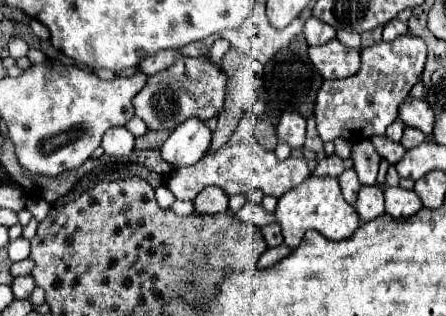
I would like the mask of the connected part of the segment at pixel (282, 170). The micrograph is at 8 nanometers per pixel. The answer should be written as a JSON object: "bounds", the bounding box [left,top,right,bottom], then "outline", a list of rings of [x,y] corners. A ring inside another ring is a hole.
{"bounds":[167,115,311,201],"outline":[[[243,115],[237,129],[233,131],[233,135],[225,145],[221,145],[217,151],[207,153],[195,165],[175,169],[167,181],[167,187],[173,191],[173,195],[181,201],[193,201],[199,191],[203,191],[209,185],[215,185],[221,187],[227,195],[235,195],[235,193],[247,195],[253,189],[261,189],[265,195],[273,195],[279,199],[281,195],[285,195],[289,189],[297,187],[301,181],[305,181],[311,175],[307,161],[303,157],[297,159],[289,157],[284,161],[277,161],[275,153],[267,151],[255,139],[253,125],[255,125],[255,117]],[[293,163],[297,163],[297,169],[293,169]]]}

